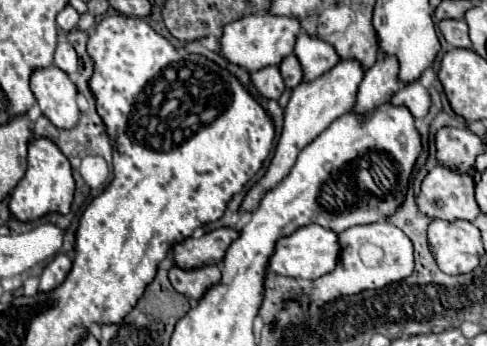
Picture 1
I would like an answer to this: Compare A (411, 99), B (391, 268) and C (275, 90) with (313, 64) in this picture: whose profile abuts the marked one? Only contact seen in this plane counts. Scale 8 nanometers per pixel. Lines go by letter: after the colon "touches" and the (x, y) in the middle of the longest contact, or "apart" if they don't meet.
A: apart
B: apart
C: apart

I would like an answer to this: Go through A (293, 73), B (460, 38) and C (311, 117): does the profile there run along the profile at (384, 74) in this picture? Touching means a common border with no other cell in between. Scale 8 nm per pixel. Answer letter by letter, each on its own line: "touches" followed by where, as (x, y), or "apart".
A: apart
B: apart
C: touches (356, 90)

